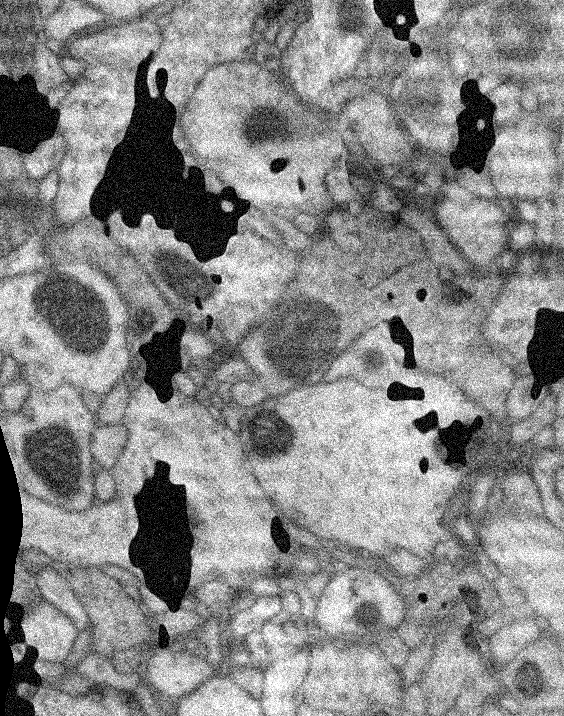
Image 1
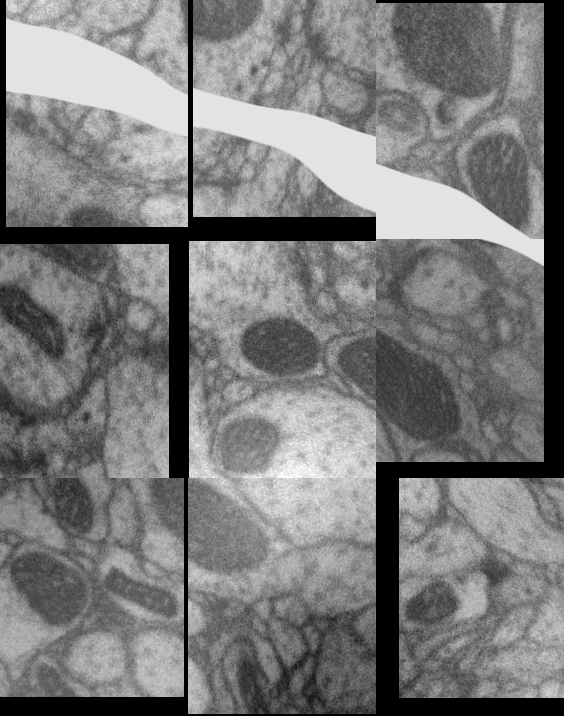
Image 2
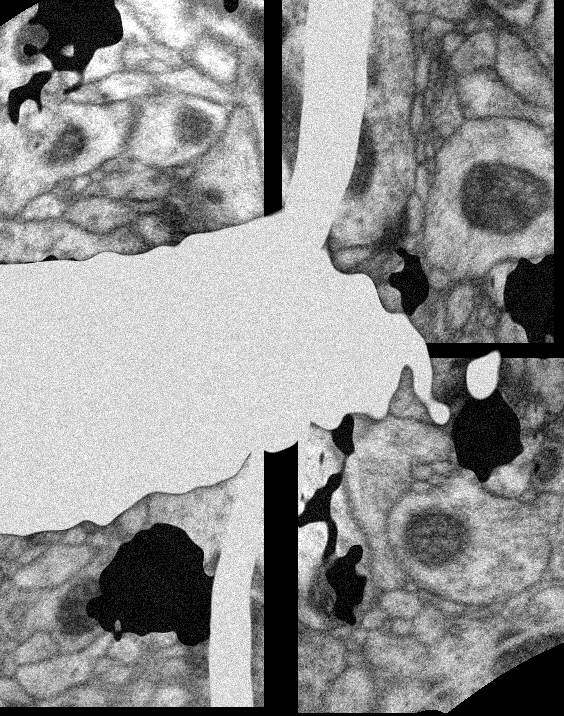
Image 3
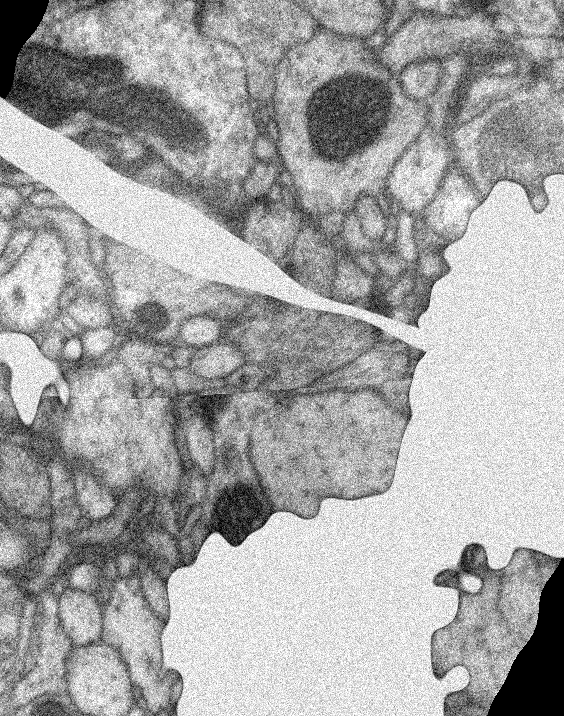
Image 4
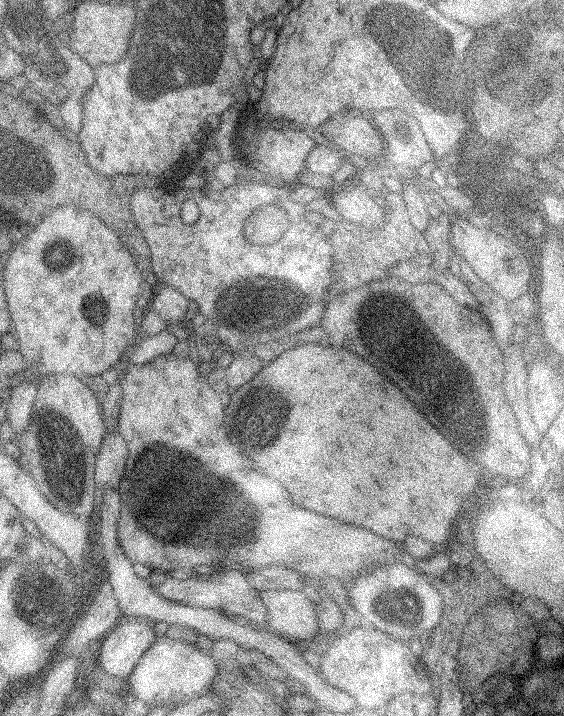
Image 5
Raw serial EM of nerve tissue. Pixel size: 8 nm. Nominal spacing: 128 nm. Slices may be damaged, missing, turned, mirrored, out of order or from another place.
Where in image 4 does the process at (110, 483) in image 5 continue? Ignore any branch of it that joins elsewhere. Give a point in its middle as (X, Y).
(93, 344)

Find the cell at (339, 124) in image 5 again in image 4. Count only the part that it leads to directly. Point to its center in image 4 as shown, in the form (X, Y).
(454, 211)

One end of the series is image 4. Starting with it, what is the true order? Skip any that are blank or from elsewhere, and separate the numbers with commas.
4, 3, 1, 5, 2

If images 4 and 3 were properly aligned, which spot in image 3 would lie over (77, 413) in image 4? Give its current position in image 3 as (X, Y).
(16, 241)

